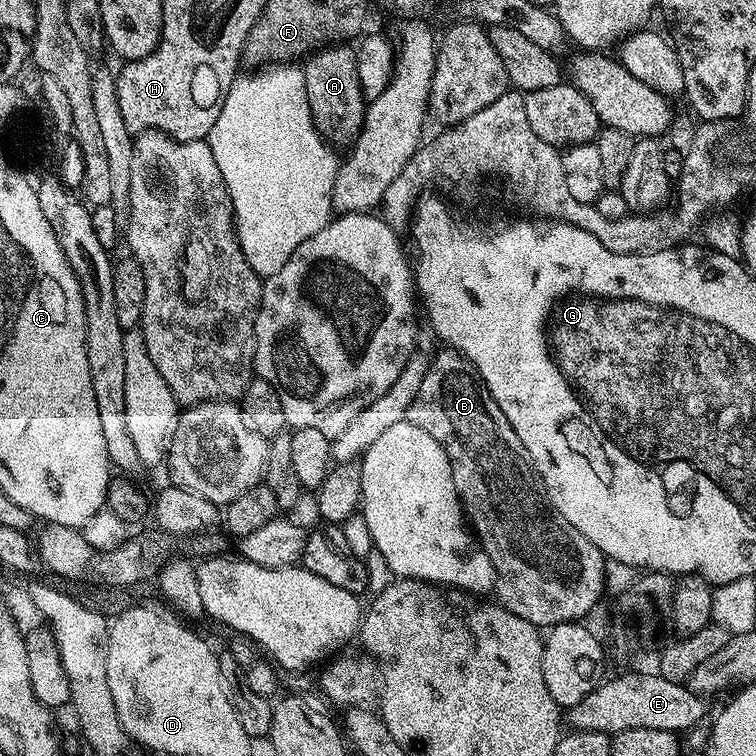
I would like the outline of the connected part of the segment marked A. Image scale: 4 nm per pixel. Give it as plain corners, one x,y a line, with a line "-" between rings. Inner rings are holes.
341,42
335,46
313,51
302,64
304,81
306,82
306,98
310,102
310,114
314,118
314,126
319,130
325,141
333,146
341,146
340,144
351,145
359,136
364,125
366,97
364,91
360,88
357,55
358,52
355,47

